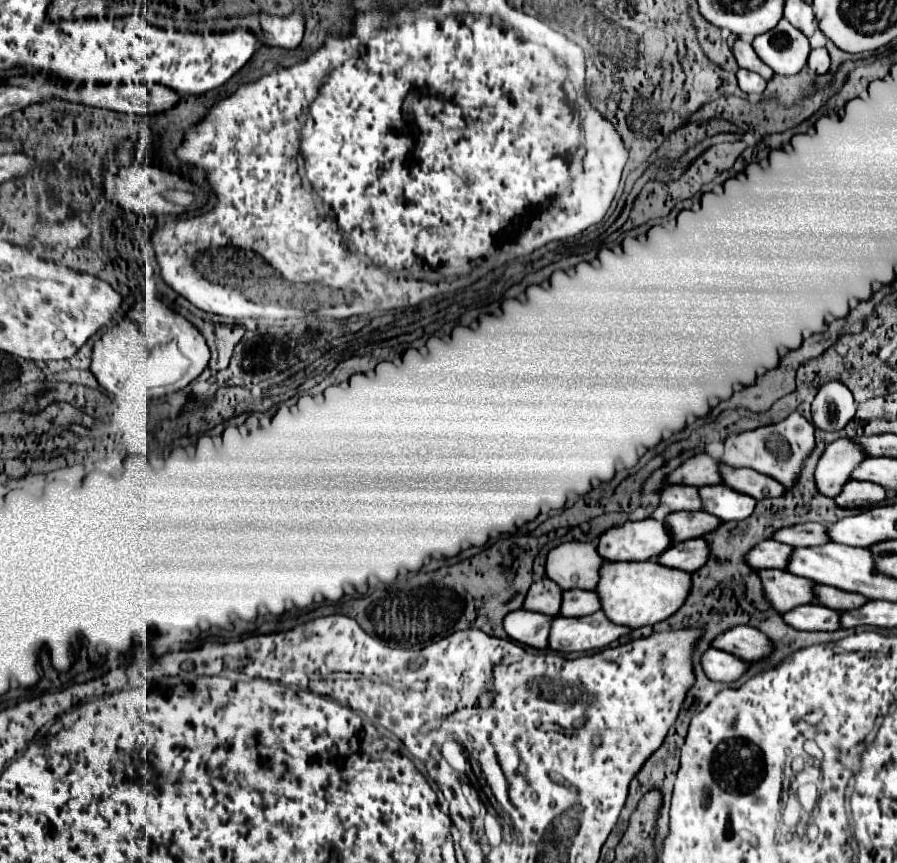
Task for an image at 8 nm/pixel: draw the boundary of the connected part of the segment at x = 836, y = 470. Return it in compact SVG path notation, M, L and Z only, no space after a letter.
M839 438L829 444L815 470L817 488L821 490L821 494L835 498L851 480L853 470L867 458L869 454L865 452L865 448L853 442L853 438Z

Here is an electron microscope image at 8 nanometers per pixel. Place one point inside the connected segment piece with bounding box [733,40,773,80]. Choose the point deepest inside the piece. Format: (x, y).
(746, 58)

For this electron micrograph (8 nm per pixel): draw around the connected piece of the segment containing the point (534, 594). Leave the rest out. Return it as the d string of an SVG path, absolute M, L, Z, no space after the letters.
M543 578L539 582L533 582L533 586L529 588L523 608L557 616L561 610L561 598L563 598L561 586L549 578Z

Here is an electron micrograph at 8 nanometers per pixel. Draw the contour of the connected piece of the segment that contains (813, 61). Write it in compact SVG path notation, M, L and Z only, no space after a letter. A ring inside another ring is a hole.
M817 48L817 50L811 50L809 54L809 68L815 72L815 74L827 74L829 68L831 68L831 60L829 60L829 52L825 48Z

